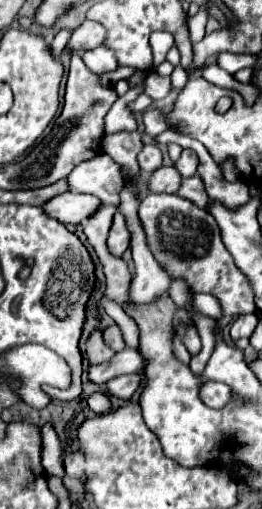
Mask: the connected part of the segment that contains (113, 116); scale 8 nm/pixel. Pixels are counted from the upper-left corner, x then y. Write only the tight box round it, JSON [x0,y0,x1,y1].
[106,81,144,133]

